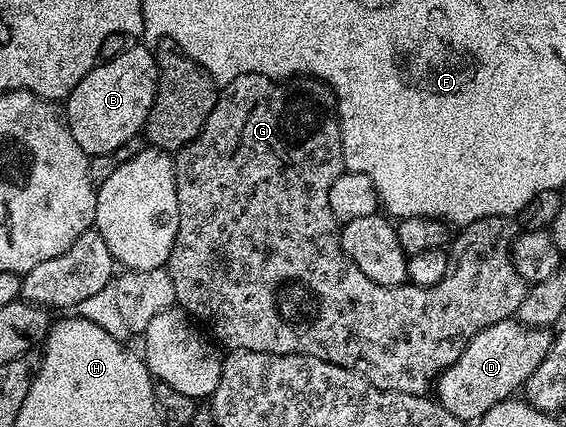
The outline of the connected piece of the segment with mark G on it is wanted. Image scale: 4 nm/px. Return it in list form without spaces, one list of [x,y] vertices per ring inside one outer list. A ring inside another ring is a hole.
[[[249,73],[222,84],[219,99],[215,102],[213,113],[209,113],[202,133],[192,143],[180,149],[174,156],[174,161],[179,224],[175,244],[167,258],[166,269],[169,277],[173,277],[175,302],[192,320],[198,321],[204,328],[211,327],[210,334],[231,351],[321,357],[321,361],[329,361],[333,365],[341,365],[345,369],[357,372],[373,385],[377,385],[377,389],[410,395],[427,395],[440,373],[449,369],[449,365],[453,365],[453,361],[457,361],[461,353],[465,353],[465,345],[469,345],[469,341],[473,341],[473,337],[477,337],[481,329],[489,329],[489,325],[497,325],[497,321],[512,318],[518,312],[521,301],[525,301],[529,285],[521,277],[521,273],[517,273],[515,262],[511,259],[511,245],[517,234],[517,223],[510,215],[478,219],[470,223],[466,229],[460,230],[449,244],[445,277],[441,277],[441,281],[437,281],[437,285],[432,287],[377,285],[377,281],[369,281],[369,277],[365,277],[365,273],[361,273],[361,269],[353,265],[351,258],[341,249],[339,240],[341,224],[333,217],[329,201],[333,181],[337,181],[337,177],[341,177],[345,170],[343,135],[339,131],[335,95],[330,87],[319,79],[295,77],[290,81],[276,81],[264,75]]]

